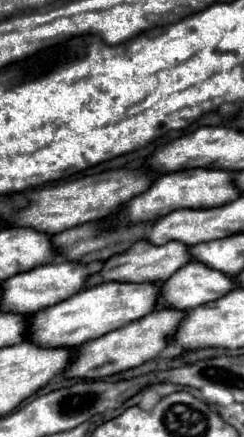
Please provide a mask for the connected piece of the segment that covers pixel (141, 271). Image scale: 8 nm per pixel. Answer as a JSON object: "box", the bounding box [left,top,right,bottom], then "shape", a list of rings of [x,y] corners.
{"box":[86,238,192,288],"shape":[[[142,238],[126,252],[114,254],[108,260],[104,260],[102,268],[86,278],[86,288],[92,288],[104,282],[164,282],[166,278],[170,278],[170,274],[174,274],[174,270],[178,270],[178,266],[184,266],[190,260],[192,258],[190,254],[186,254],[186,244],[182,242],[168,242],[164,246],[154,246],[146,238]]]}

